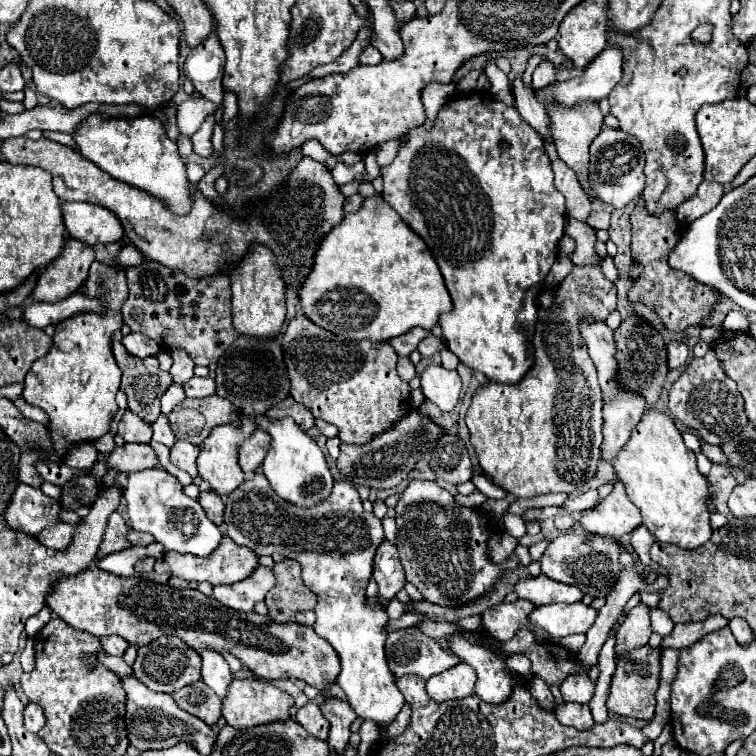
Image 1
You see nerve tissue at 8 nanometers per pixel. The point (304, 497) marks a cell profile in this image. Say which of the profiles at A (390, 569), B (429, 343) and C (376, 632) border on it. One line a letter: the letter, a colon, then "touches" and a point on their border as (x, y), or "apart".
A: apart
B: apart
C: touches (290, 502)

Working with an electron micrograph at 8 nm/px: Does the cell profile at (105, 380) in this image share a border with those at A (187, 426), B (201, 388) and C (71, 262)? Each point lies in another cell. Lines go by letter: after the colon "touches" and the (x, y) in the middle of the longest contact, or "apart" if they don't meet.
A: apart
B: apart
C: touches (88, 275)

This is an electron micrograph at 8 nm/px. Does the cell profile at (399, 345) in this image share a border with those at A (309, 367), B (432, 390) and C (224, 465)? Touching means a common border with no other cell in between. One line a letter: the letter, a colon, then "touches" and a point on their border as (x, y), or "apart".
A: touches (393, 349)
B: apart
C: apart

